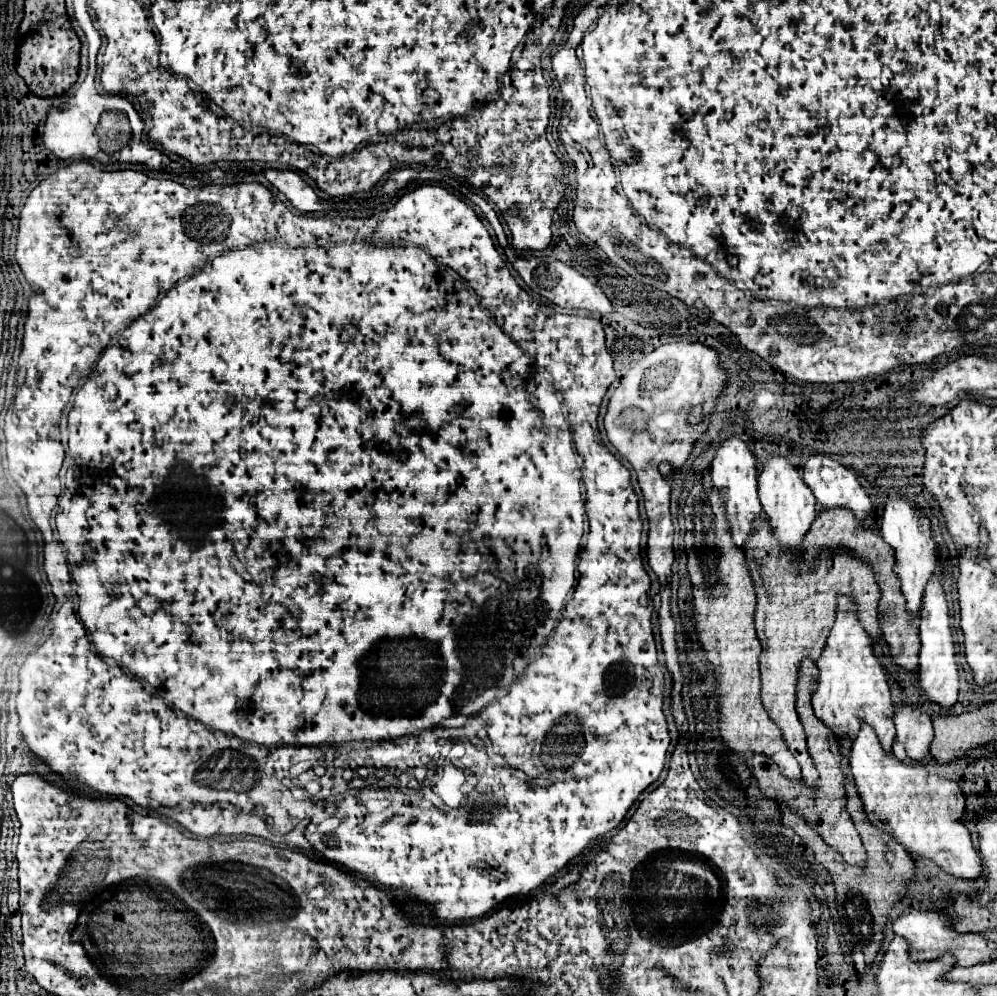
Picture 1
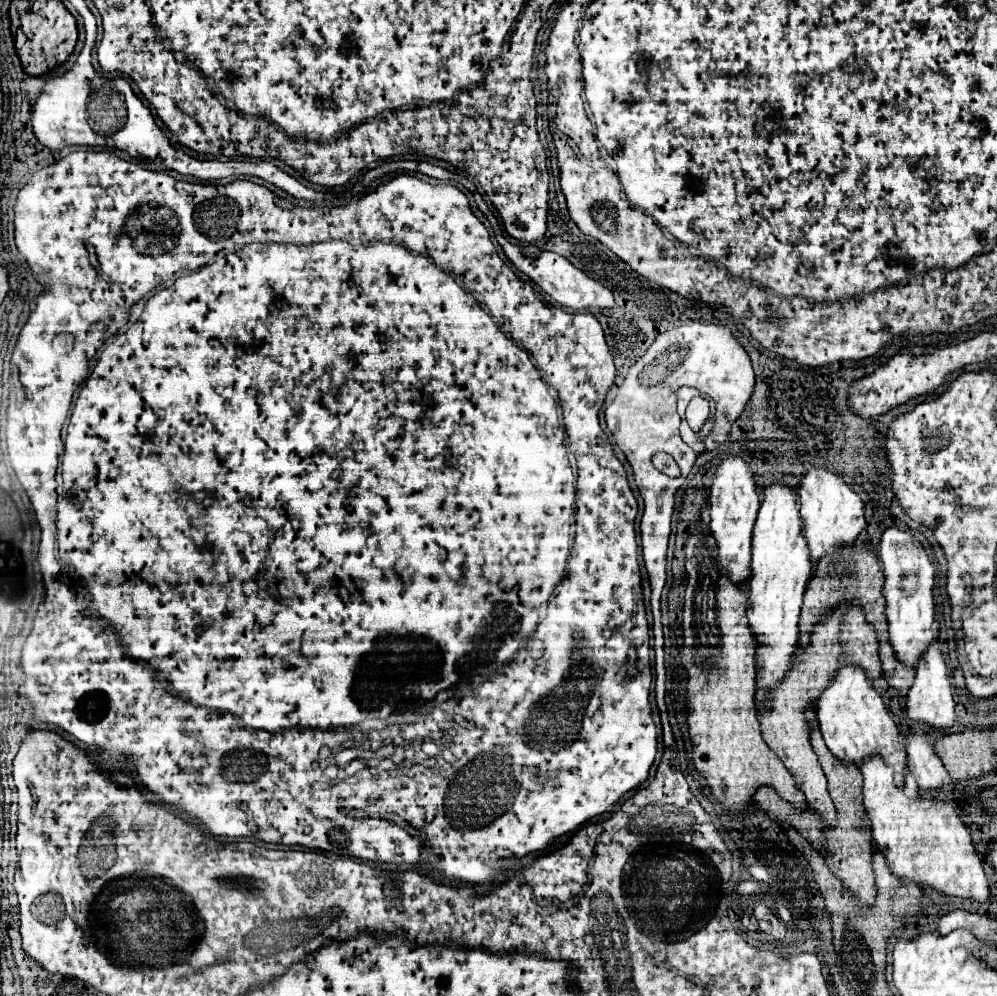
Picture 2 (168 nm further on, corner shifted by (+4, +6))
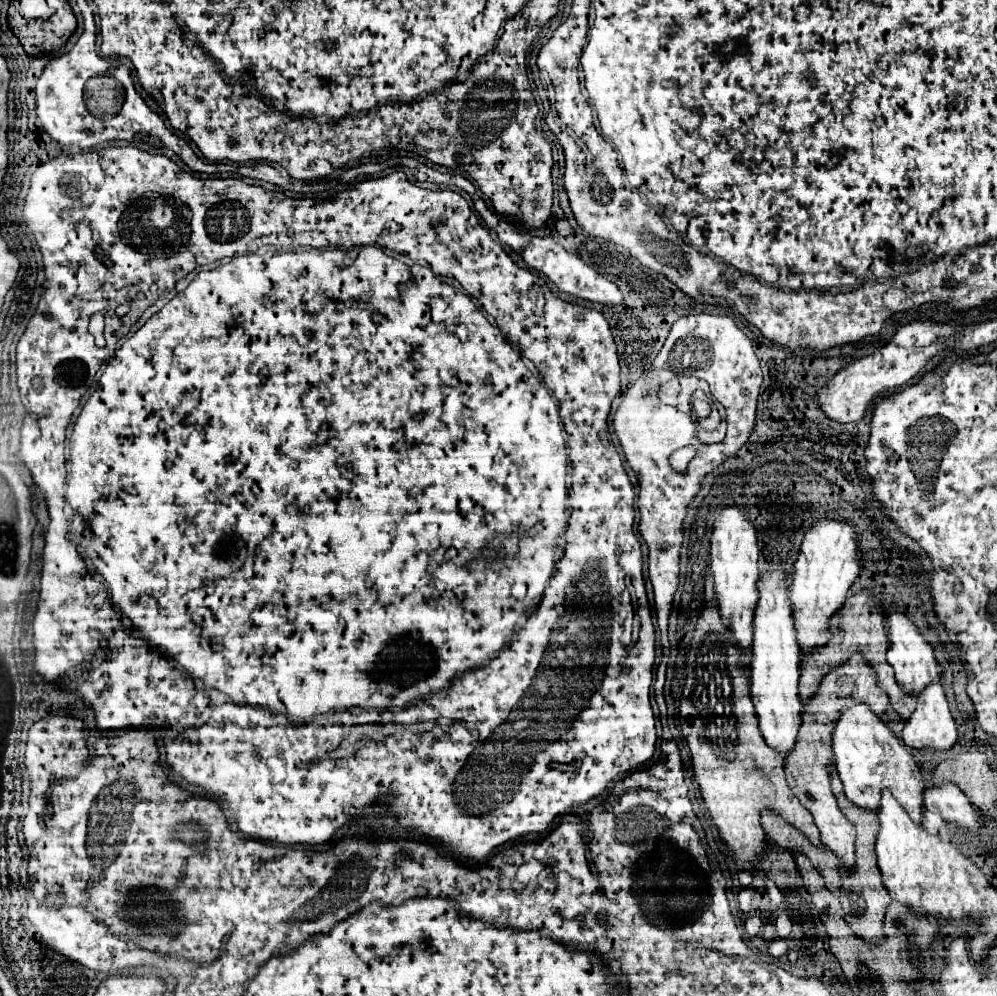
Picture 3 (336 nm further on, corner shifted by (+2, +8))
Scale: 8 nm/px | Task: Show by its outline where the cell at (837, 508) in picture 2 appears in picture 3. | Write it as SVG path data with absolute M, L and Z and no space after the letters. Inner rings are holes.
M833 519L815 521L813 527L805 533L791 585L791 609L801 655L829 645L829 619L843 607L859 571L859 545L853 527L845 521Z

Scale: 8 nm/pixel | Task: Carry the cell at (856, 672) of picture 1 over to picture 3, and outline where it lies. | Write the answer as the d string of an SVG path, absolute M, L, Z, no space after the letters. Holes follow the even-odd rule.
M865 703L849 707L849 711L845 711L837 721L833 731L833 753L837 759L837 773L845 785L845 795L849 801L853 801L857 807L877 813L881 807L881 791L889 789L897 803L909 813L909 817L921 825L925 791L923 775L909 749L877 715L869 711L869 707L865 707Z

